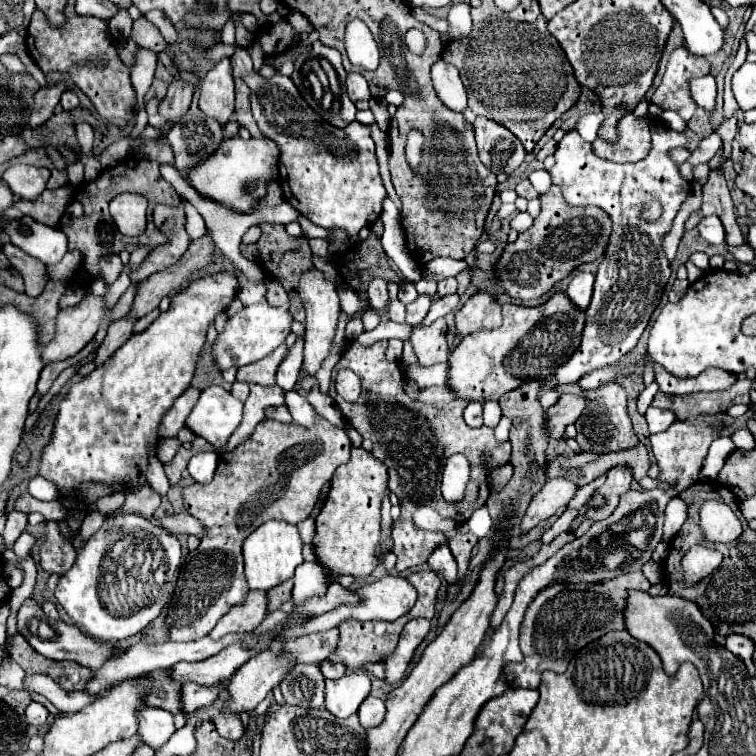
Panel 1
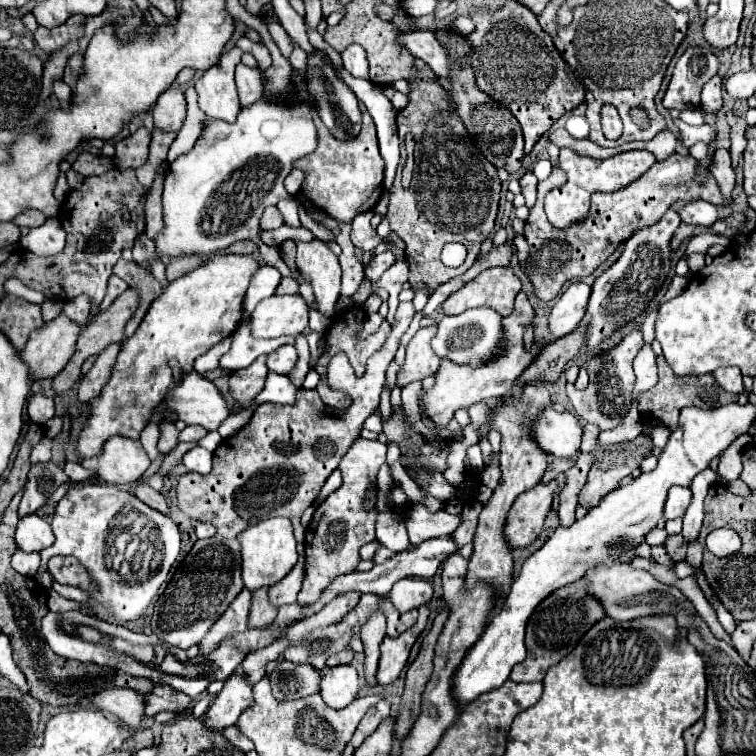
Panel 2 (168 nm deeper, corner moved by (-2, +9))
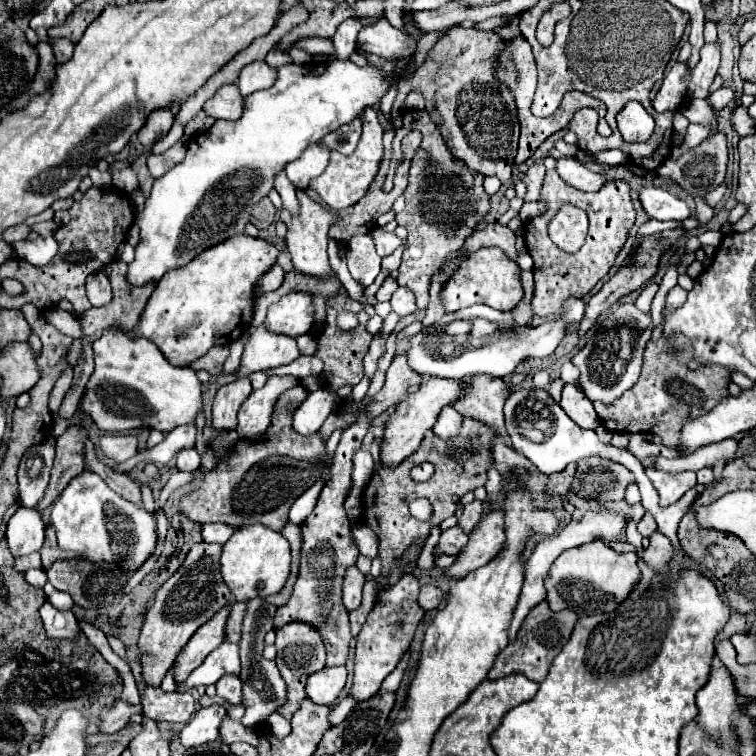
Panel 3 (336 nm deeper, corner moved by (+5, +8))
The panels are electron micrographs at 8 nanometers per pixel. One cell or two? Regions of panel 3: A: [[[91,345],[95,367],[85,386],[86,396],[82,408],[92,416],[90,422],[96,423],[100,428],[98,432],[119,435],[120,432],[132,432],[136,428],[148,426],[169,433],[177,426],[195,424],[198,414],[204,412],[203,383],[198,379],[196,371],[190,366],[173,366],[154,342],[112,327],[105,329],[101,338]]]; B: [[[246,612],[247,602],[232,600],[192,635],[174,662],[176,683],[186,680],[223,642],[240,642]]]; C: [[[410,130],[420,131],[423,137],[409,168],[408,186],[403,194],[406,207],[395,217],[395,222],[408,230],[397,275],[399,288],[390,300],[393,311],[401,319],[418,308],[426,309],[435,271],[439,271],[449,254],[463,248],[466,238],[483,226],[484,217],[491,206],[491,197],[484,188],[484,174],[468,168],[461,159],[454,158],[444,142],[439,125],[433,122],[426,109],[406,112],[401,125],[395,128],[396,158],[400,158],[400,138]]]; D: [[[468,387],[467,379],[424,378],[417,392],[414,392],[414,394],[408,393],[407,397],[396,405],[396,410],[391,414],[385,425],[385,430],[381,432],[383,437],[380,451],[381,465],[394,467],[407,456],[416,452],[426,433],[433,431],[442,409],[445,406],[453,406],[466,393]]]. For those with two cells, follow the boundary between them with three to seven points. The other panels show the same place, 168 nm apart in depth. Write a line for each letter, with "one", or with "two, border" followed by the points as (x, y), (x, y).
A: one
B: two, border (230, 604), (224, 632), (227, 640)
C: two, border (399, 286), (407, 287), (413, 293), (417, 308)
D: one

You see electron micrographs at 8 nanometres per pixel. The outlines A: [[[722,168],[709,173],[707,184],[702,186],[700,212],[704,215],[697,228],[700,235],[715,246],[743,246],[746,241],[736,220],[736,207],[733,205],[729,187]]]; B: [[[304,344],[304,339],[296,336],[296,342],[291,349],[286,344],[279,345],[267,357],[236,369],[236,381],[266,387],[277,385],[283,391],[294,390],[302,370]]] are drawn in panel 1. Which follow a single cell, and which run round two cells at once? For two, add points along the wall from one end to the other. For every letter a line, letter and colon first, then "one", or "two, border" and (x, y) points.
A: two, border (704, 215), (706, 213), (715, 214), (719, 218), (725, 233), (726, 243)
B: two, border (290, 349), (276, 369), (276, 384)

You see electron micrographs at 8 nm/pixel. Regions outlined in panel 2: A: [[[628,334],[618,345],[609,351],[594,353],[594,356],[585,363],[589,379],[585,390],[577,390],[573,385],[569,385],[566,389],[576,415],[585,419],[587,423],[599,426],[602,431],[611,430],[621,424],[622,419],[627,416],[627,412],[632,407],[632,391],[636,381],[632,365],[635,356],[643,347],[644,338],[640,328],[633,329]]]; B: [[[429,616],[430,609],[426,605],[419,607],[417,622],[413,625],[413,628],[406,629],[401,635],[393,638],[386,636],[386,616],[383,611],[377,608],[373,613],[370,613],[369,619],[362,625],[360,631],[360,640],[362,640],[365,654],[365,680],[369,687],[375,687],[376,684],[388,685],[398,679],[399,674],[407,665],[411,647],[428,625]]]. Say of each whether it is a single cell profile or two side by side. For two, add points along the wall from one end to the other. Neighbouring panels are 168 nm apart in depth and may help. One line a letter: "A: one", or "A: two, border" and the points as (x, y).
A: one
B: two, border (386, 636), (379, 645), (379, 658), (375, 672), (376, 683)

